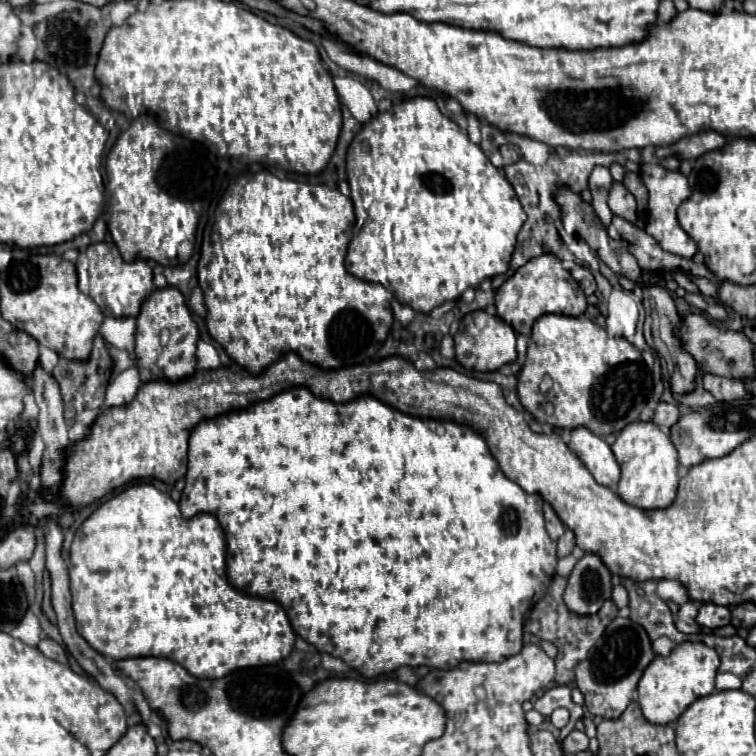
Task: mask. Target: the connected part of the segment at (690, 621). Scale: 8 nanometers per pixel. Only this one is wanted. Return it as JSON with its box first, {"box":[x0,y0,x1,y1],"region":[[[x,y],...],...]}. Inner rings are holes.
{"box":[675,600,701,634],"region":[[[691,600],[685,602],[675,616],[677,630],[683,634],[697,634],[701,630],[701,626],[695,622],[695,616],[697,616],[697,604]]]}

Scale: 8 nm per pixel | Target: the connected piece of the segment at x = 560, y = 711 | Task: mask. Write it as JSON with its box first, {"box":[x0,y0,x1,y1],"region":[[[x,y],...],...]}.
{"box":[549,708,569,728],"region":[[[557,708],[557,710],[549,716],[549,720],[551,720],[551,724],[553,724],[555,728],[563,728],[563,726],[569,722],[569,710],[567,710],[567,708]]]}

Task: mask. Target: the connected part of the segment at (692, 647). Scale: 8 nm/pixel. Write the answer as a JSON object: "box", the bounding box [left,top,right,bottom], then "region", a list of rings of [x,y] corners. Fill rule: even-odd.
{"box":[639,642,741,724],"region":[[[683,642],[677,644],[669,656],[657,656],[647,670],[643,672],[643,678],[639,680],[639,706],[643,716],[651,724],[669,724],[679,720],[679,716],[701,696],[711,694],[717,690],[739,690],[741,680],[733,674],[719,674],[719,654],[705,646],[703,642]],[[717,676],[717,686],[715,686]]]}

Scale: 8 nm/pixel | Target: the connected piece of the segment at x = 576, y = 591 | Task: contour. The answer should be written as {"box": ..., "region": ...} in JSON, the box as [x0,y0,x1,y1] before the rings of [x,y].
{"box":[563,554,611,616],"region":[[[585,554],[573,568],[563,600],[577,616],[593,616],[611,598],[611,574],[595,554]]]}

